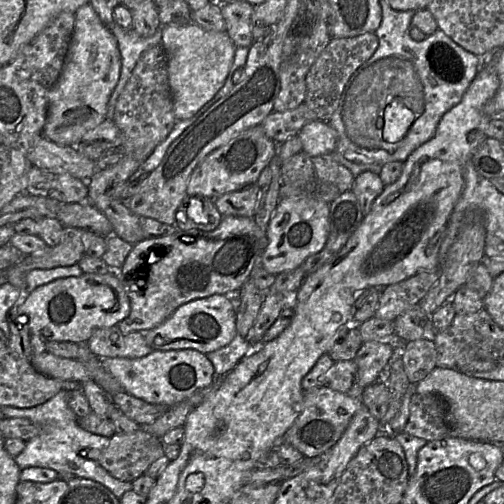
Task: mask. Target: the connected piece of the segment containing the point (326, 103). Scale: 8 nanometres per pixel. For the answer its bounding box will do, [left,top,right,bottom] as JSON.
[306,32,379,121]

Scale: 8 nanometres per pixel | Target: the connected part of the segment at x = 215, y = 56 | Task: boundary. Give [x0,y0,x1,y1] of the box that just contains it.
[161,23,237,121]

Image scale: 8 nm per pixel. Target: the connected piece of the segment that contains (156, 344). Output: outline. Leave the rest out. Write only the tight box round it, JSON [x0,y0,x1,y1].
[140,295,237,354]

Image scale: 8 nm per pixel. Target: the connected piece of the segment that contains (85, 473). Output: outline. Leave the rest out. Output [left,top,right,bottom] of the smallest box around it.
[1,390,132,499]

